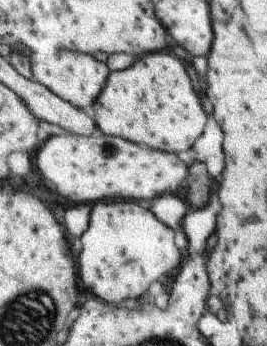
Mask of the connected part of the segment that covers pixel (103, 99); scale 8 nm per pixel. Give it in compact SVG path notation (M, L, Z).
M170 50L150 52L138 57L130 69L112 72L92 106L98 129L105 134L173 154L188 151L208 123L188 69Z

